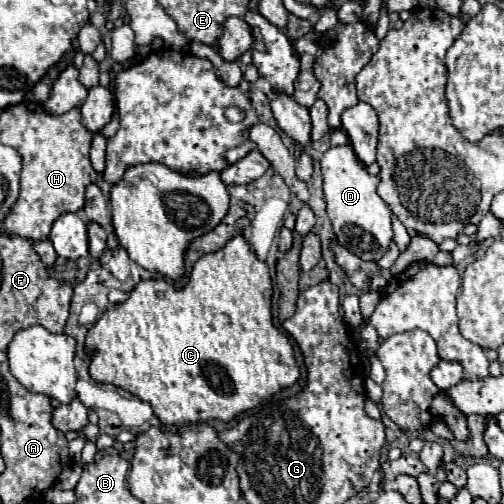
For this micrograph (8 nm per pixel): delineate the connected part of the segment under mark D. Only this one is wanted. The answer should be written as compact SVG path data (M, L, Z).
M351 145L331 147L321 159L321 173L323 173L323 195L327 203L327 215L331 219L337 241L357 257L363 257L369 251L371 261L379 261L389 251L389 245L393 241L393 227L391 227L393 213L389 205L375 191L379 177L367 173L365 165L359 163Z

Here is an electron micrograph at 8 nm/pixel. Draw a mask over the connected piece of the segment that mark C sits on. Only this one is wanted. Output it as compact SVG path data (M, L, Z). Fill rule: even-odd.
M243 235L233 237L223 249L203 255L193 271L191 271L191 279L185 285L185 289L175 289L173 285L169 285L163 279L149 279L149 281L141 281L129 295L127 301L123 301L117 309L107 309L99 321L89 329L87 333L87 351L91 355L91 365L89 365L89 373L97 383L113 383L125 391L129 391L131 395L139 397L141 401L151 403L151 407L155 409L155 415L159 417L159 421L163 425L185 425L185 423L205 422L210 419L217 419L223 423L233 421L239 413L245 413L253 407L257 407L261 401L269 399L271 395L279 393L281 389L287 389L291 385L297 383L297 379L301 377L301 371L297 367L295 355L293 355L293 345L291 341L273 325L273 315L271 315L271 297L273 297L273 285L271 285L271 277L269 277L269 269L263 261L257 259L257 255L251 251L251 247L247 245L247 241L243 239Z

